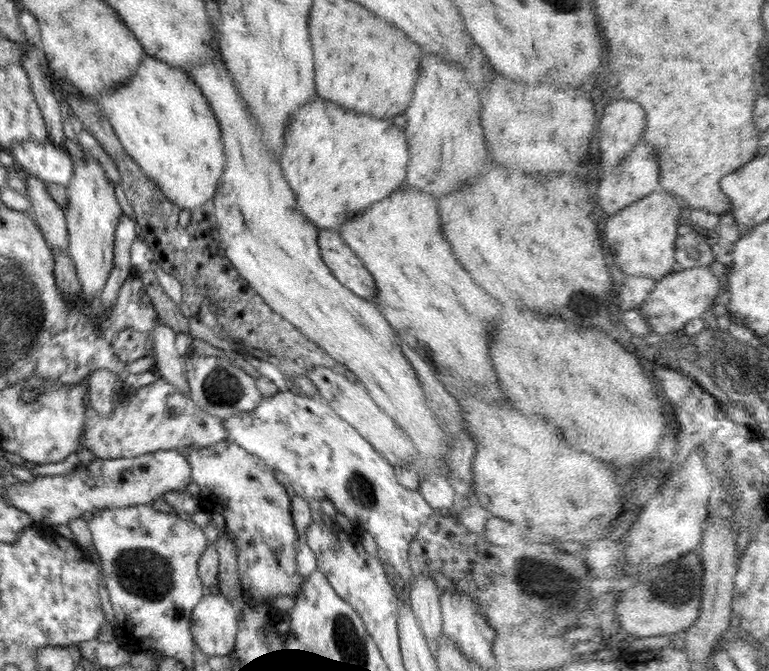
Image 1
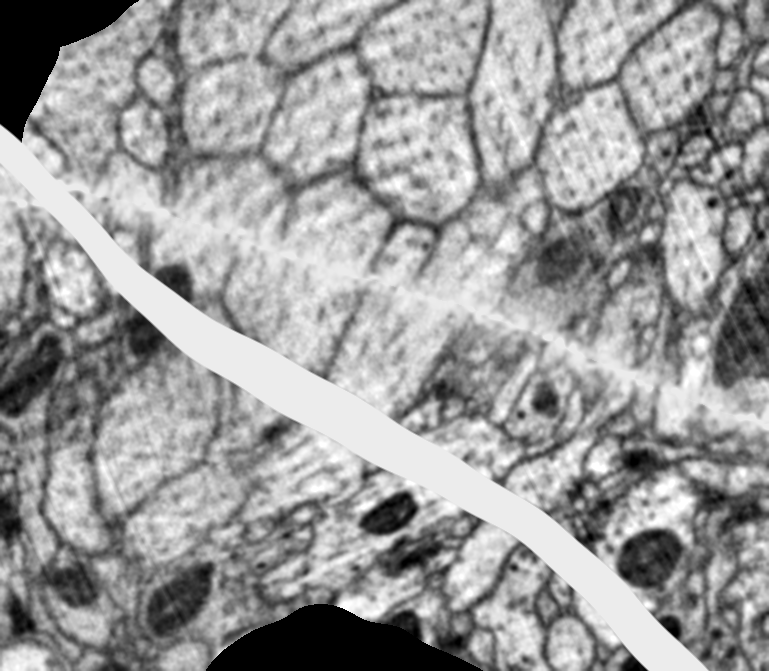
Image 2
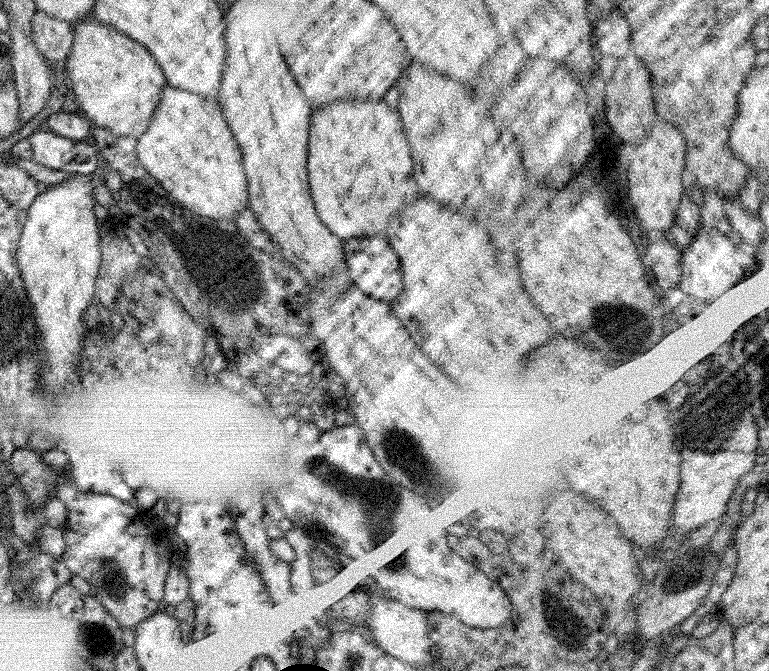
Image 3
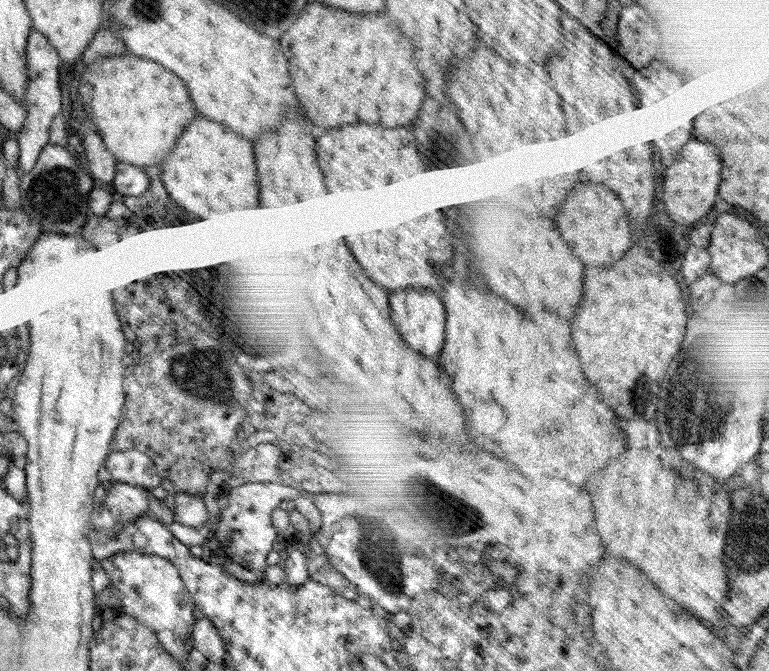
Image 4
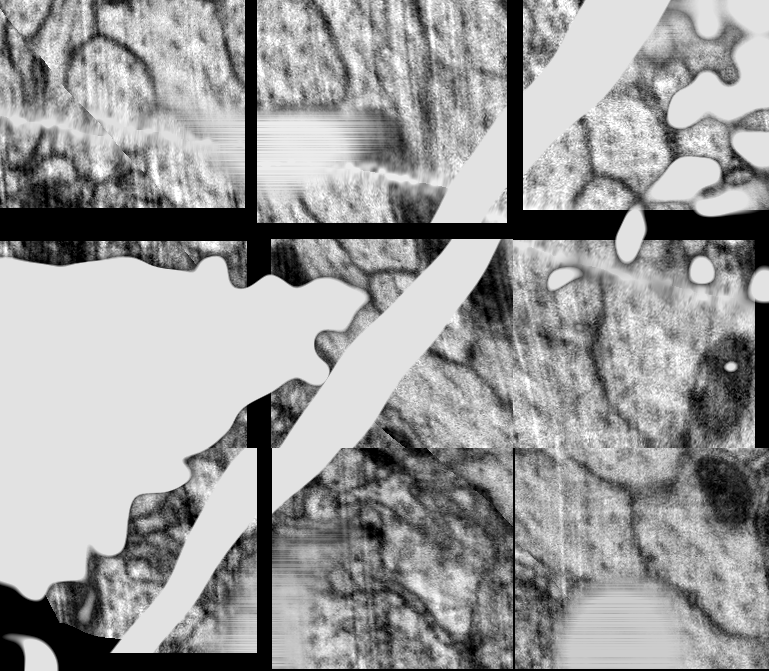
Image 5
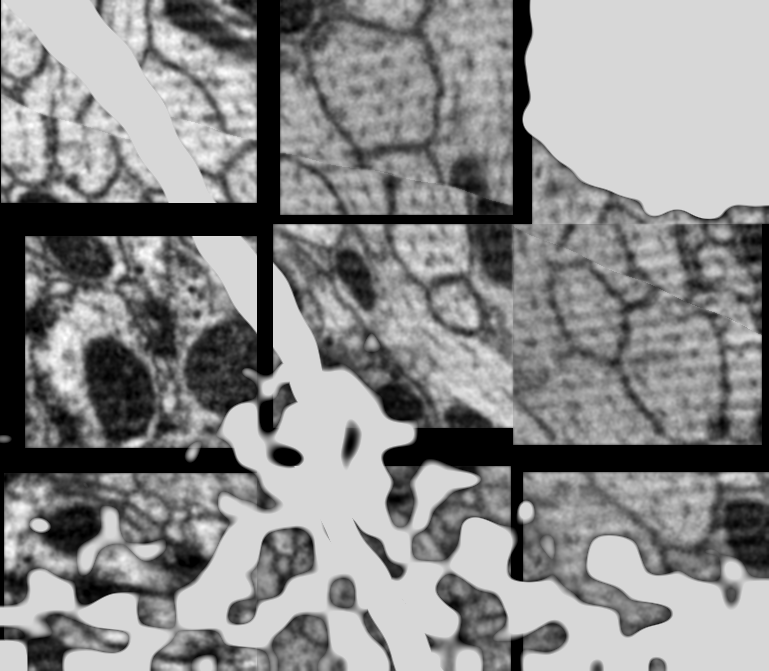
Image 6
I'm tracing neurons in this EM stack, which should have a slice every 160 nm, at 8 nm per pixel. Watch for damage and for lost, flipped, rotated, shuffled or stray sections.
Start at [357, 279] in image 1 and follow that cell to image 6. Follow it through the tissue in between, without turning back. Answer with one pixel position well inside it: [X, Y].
[455, 304]

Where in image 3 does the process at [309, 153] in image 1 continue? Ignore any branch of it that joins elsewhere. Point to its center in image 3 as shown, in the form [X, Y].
[358, 173]

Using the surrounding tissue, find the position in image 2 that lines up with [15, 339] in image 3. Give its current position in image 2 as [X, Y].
[742, 353]

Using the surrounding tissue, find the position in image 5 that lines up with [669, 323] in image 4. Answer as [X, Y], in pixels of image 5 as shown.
[684, 313]

